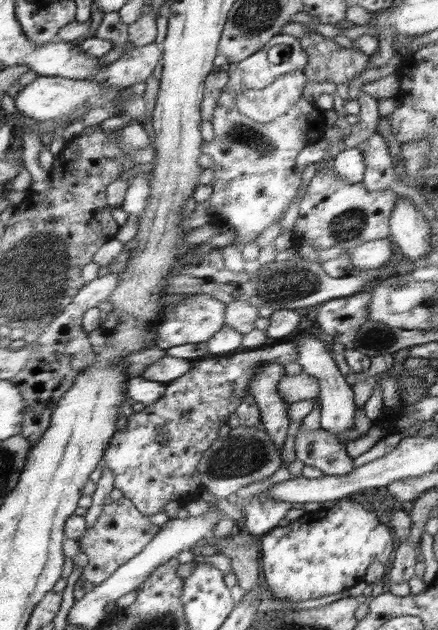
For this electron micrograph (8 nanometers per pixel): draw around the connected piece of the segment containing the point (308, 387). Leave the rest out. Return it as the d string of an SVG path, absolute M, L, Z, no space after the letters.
M306 372L294 376L284 375L278 381L278 394L288 404L317 398L318 393L320 393L320 384L312 374Z

